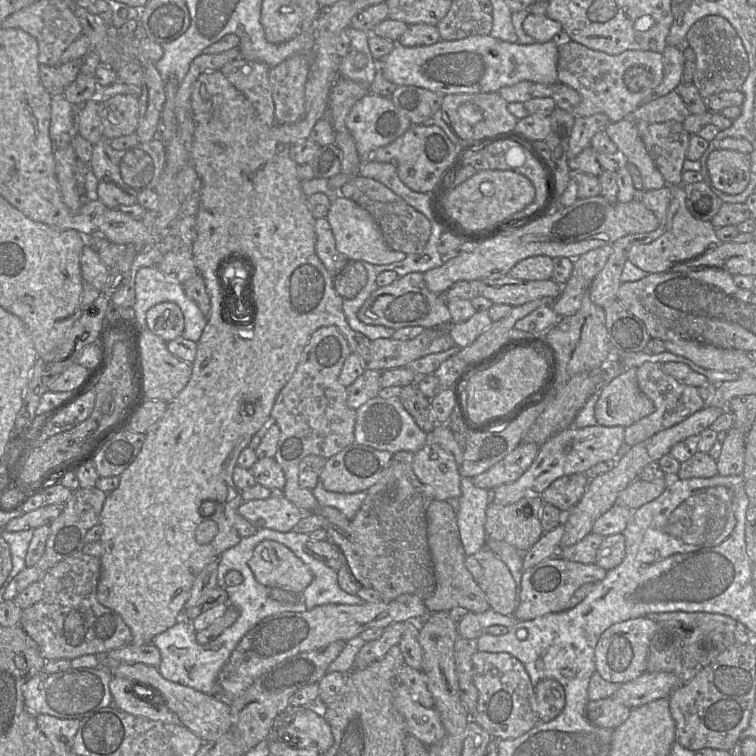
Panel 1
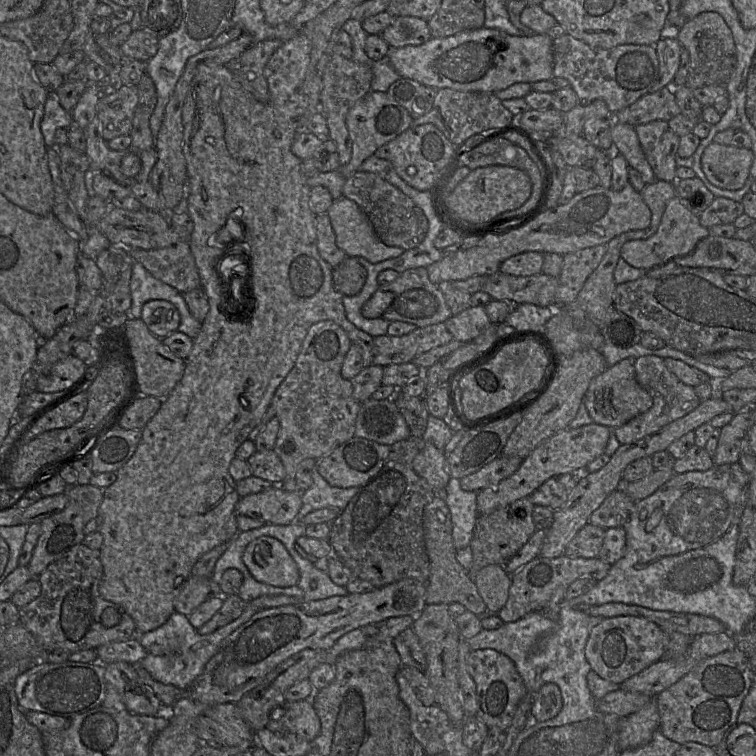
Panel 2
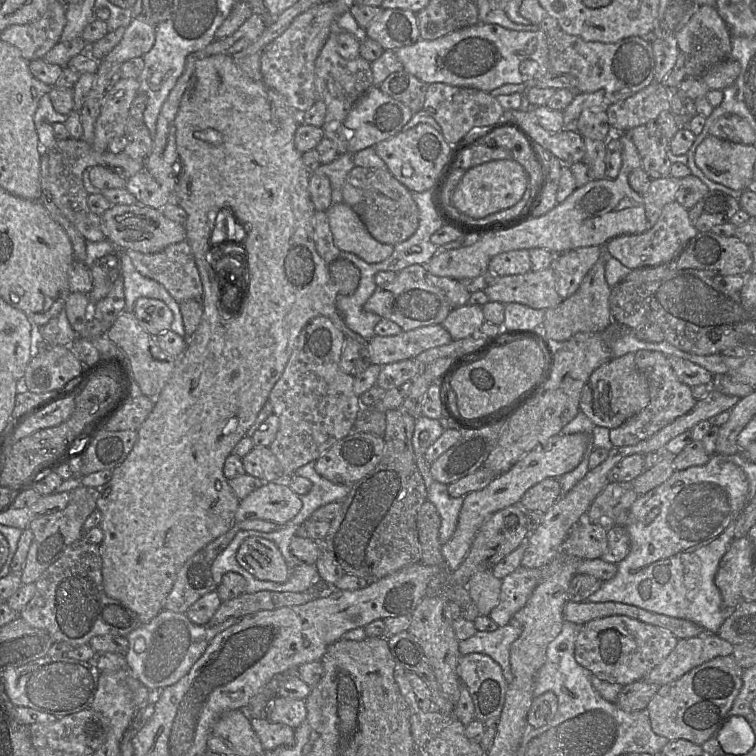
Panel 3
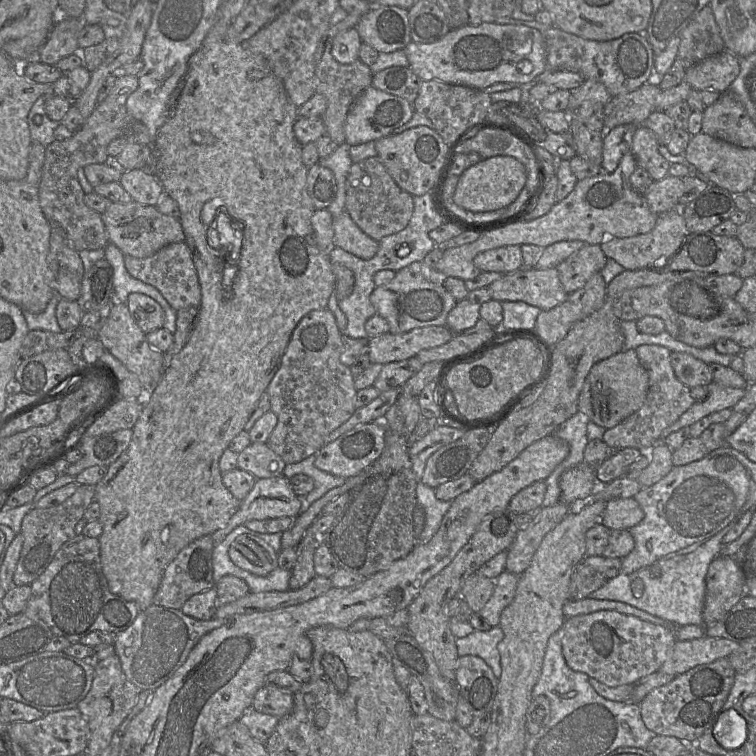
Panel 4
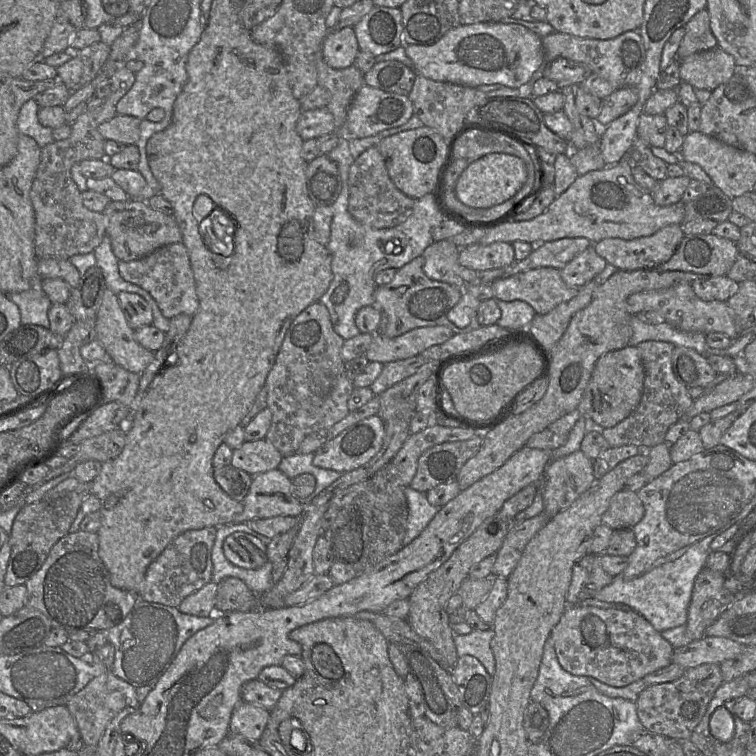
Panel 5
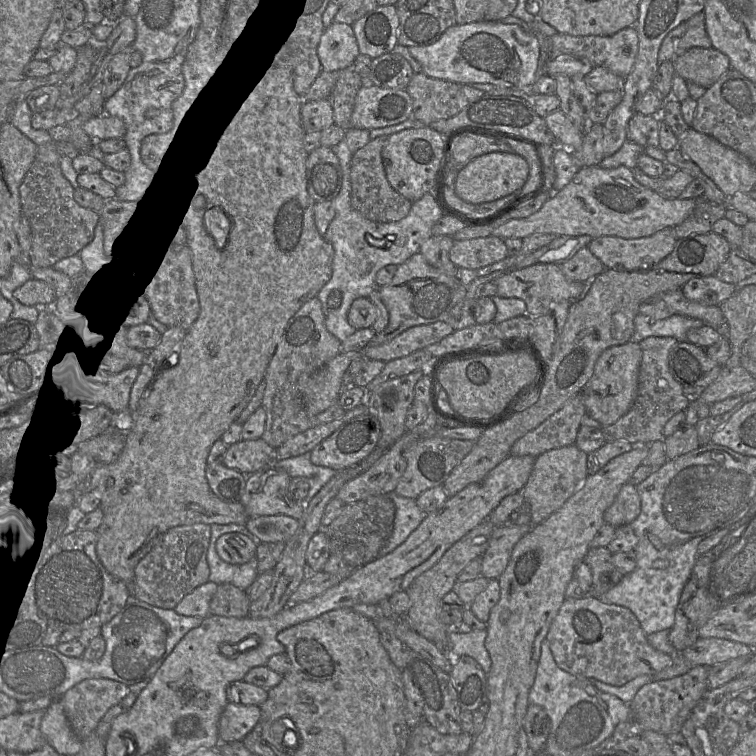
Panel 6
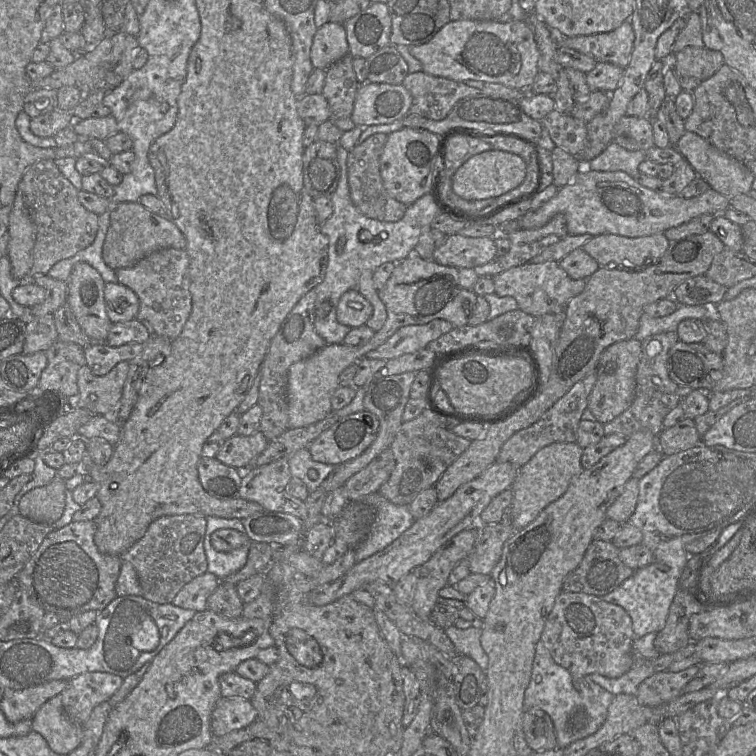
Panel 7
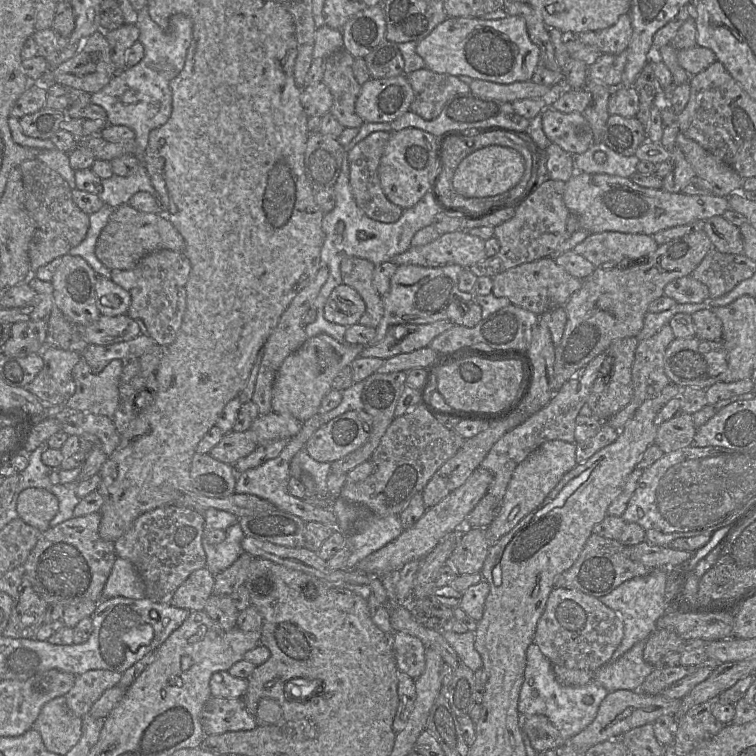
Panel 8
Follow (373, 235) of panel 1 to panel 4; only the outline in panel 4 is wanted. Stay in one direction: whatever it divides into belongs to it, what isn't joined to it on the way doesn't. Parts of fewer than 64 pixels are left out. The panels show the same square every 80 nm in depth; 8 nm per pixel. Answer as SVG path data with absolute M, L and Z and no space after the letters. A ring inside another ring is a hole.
M348 212L333 218L333 230L335 246L365 260L377 253L378 241L364 233Z

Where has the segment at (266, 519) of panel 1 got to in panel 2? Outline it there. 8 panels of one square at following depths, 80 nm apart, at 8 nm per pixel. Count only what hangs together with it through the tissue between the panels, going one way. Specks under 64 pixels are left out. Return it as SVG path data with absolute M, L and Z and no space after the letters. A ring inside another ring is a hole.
M274 485L240 498L235 508L238 515L263 521L264 524L288 525L298 520L301 506L301 492L288 491L281 485Z

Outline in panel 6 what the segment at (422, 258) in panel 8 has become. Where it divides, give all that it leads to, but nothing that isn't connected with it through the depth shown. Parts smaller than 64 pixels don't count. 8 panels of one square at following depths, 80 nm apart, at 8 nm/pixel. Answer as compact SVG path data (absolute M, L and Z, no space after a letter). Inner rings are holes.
M495 236L453 240L449 258L457 268L477 270L508 256L504 240Z

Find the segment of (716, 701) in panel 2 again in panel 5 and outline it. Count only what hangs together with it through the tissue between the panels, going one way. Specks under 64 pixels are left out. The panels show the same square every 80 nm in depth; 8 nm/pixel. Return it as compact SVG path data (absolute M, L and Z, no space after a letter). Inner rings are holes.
M719 664L686 669L675 681L646 687L636 700L637 715L649 733L672 740L690 740L717 689L724 683Z

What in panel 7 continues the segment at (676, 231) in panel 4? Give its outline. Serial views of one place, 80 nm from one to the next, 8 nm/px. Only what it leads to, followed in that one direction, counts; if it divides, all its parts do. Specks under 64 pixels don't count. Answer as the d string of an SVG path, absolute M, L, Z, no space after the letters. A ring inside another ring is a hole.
M663 233L643 237L601 234L593 236L582 249L594 258L600 267L636 270L658 261L668 245L669 240Z

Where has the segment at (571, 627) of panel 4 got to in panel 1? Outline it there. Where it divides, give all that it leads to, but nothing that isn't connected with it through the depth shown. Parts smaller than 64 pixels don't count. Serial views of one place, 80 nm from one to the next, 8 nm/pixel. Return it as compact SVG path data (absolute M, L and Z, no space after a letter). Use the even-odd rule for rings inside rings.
M648 617L615 623L599 637L594 652L596 671L612 683L624 684L638 678L646 671L649 648L658 624Z

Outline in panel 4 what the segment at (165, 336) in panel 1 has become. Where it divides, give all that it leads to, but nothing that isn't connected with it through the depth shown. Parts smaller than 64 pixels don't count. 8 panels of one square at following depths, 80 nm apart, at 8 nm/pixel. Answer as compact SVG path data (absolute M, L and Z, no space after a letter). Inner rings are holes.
M131 293L128 295L126 306L136 324L145 334L163 328L164 311L160 304L151 297L141 293Z

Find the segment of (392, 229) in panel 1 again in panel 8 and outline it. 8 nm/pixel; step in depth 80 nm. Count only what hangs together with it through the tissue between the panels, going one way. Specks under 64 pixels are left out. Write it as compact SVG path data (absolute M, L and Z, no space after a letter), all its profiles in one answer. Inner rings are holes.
M377 131L368 135L365 139L357 143L348 152L349 164L349 181L352 194L354 196L356 205L362 210L370 219L382 223L396 222L403 209L391 203L385 196L379 179L379 164L384 149L390 138L390 133L385 131Z

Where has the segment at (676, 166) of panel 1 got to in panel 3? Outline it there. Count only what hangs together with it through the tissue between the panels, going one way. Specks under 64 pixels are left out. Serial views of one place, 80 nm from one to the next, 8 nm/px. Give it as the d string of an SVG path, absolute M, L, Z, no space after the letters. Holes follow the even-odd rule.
M655 121L631 129L629 136L641 157L642 168L651 179L670 175L672 162L667 156L670 140Z

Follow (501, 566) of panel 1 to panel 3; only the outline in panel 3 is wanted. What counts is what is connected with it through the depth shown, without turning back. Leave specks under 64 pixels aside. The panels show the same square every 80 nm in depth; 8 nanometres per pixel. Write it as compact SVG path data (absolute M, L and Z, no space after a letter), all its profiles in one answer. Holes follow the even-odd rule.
M491 570L480 571L472 576L467 589L479 613L489 615L498 605L502 579L495 577Z

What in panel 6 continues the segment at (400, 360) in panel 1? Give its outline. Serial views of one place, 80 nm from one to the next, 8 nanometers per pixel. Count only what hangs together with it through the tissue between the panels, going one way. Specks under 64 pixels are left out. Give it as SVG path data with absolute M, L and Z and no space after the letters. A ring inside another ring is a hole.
M445 322L413 326L392 340L378 346L366 346L363 356L366 359L389 362L406 357L411 353L422 350L437 343L453 332L453 328Z

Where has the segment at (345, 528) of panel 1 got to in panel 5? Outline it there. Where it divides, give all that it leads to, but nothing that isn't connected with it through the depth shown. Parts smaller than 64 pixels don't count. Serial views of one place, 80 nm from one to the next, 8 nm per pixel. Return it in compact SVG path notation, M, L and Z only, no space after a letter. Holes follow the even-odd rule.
M319 301L312 303L297 315L286 331L265 383L267 407L272 412L271 425L265 440L271 443L283 457L296 454L300 444L308 435L332 427L349 414L348 399L353 392L354 385L346 375L345 362L341 357L344 341L335 332L326 306Z

